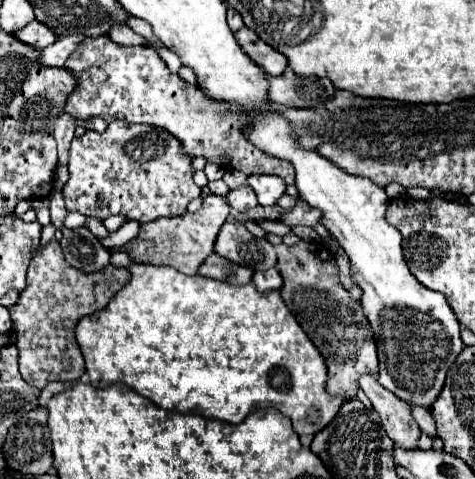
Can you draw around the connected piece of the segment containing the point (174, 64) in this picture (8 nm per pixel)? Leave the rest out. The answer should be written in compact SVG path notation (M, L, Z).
M165 47L165 49L159 49L157 53L159 53L159 57L167 63L167 67L169 67L171 71L175 71L175 73L179 71L179 67L181 67L181 59L179 59L173 51L169 51L169 49Z

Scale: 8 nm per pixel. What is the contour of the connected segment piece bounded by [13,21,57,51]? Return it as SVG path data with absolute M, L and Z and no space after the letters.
M39 21L27 23L27 27L15 31L13 35L15 35L21 43L27 43L27 45L35 47L37 51L43 51L45 47L49 47L49 45L55 43L55 39L57 39L55 33L53 33L49 27L45 27L43 23L39 23Z

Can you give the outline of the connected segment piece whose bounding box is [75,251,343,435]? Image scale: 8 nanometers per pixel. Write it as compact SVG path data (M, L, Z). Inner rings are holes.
M123 251L111 253L110 264L115 267L126 267L131 271L129 283L111 299L111 303L103 311L99 311L95 315L89 315L89 317L83 317L77 323L77 331L75 331L79 349L81 349L83 357L85 357L85 369L87 369L87 375L89 375L89 383L93 387L107 387L111 383L125 383L135 393L151 399L159 409L177 411L177 413L185 413L185 415L199 415L199 417L205 417L205 419L225 421L225 423L233 423L233 425L241 423L251 411L273 407L273 409L281 411L283 415L291 417L293 429L297 431L297 435L315 435L315 433L319 433L339 413L339 409L343 405L343 399L341 397L333 397L333 395L329 395L325 391L325 381L327 381L325 361L319 355L319 351L315 349L315 345L307 339L305 331L299 327L295 317L285 307L285 303L283 303L283 299L281 299L277 289L275 291L267 291L267 293L259 293L253 283L237 287L237 285L231 285L231 283L207 279L207 277L201 277L201 275L187 277L187 275L183 275L177 269L171 269L171 267L137 265Z

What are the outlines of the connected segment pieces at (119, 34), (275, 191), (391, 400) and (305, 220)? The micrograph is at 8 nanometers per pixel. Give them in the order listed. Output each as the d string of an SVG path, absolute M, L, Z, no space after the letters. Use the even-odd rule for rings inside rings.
M113 25L109 31L109 37L117 43L125 43L125 45L147 45L145 39L141 35L137 35L131 27L127 25Z
M251 175L247 183L255 189L259 205L269 207L285 193L285 181L277 175Z
M363 375L359 379L359 385L365 391L365 395L371 399L373 409L379 413L381 425L383 425L385 433L397 445L401 445L405 449L415 449L417 441L419 441L421 429L419 429L417 423L413 423L409 405L403 403L399 397L395 397L385 387L381 387L379 381L377 381L377 377Z
M301 201L287 215L283 215L281 221L289 227L293 227L293 225L315 225L315 223L319 223L321 217L323 217L323 213L319 209L307 207L307 203Z

